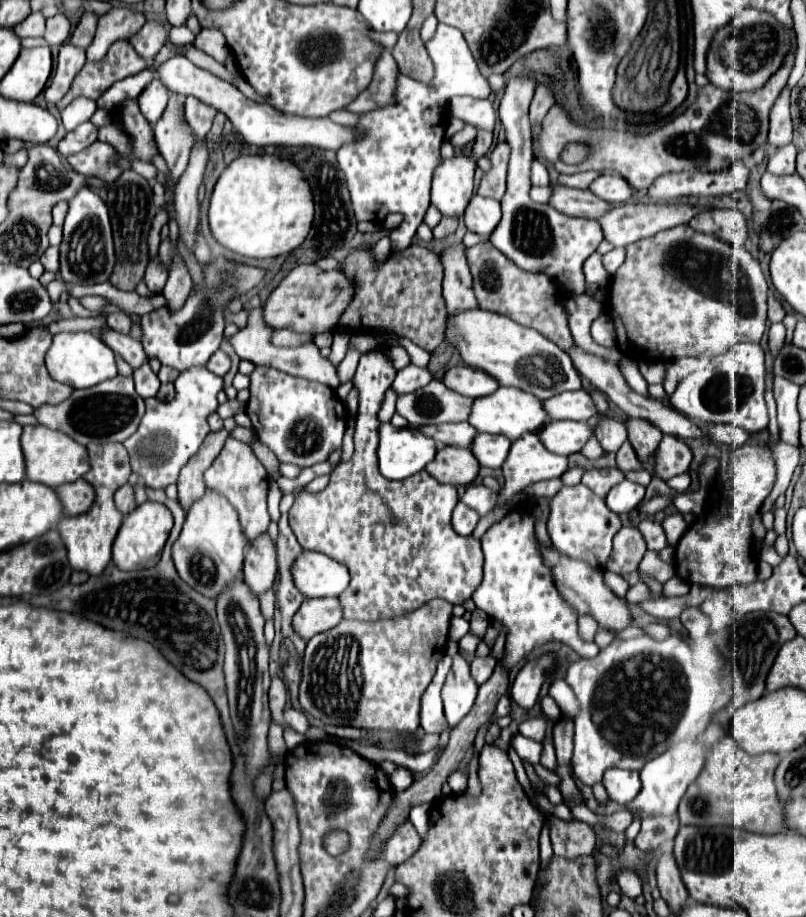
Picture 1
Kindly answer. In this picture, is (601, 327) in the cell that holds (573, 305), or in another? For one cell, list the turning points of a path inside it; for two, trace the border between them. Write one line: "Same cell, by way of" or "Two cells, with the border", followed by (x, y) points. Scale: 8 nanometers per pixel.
Two cells, with the border (605, 311), (592, 322), (590, 334), (594, 342), (604, 348), (617, 347)

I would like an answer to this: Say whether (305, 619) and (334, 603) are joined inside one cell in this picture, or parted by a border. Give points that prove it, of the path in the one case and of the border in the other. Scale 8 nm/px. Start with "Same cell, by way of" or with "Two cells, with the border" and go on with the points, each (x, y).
Same cell, by way of (319, 610)

